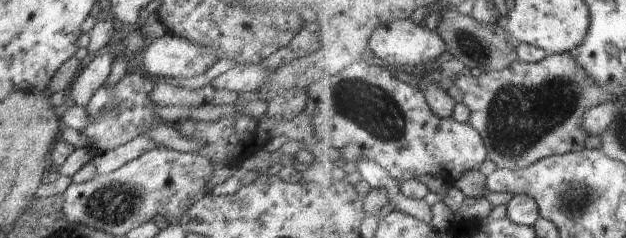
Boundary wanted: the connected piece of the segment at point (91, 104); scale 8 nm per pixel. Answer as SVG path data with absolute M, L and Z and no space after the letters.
M130 66L126 75L117 84L113 86L105 84L93 93L91 100L85 106L89 114L89 126L82 130L82 133L87 136L86 149L90 153L98 150L99 155L102 155L104 152L131 142L149 130L155 130L159 124L165 123L156 113L155 104L149 100L151 90L155 88L155 83L151 79L143 70Z

